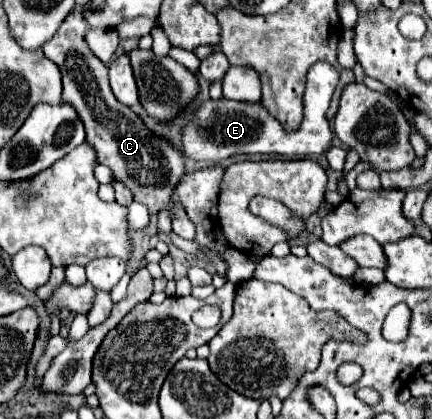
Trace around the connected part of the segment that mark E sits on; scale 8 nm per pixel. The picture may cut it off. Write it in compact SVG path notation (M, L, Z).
M315 63L307 75L307 89L303 99L305 119L297 131L287 133L279 121L269 117L261 103L241 103L241 101L205 101L195 113L195 121L189 121L183 131L185 153L195 161L219 161L241 153L275 153L287 157L311 157L325 153L333 143L333 131L325 119L325 111L339 83L339 73L329 63Z

